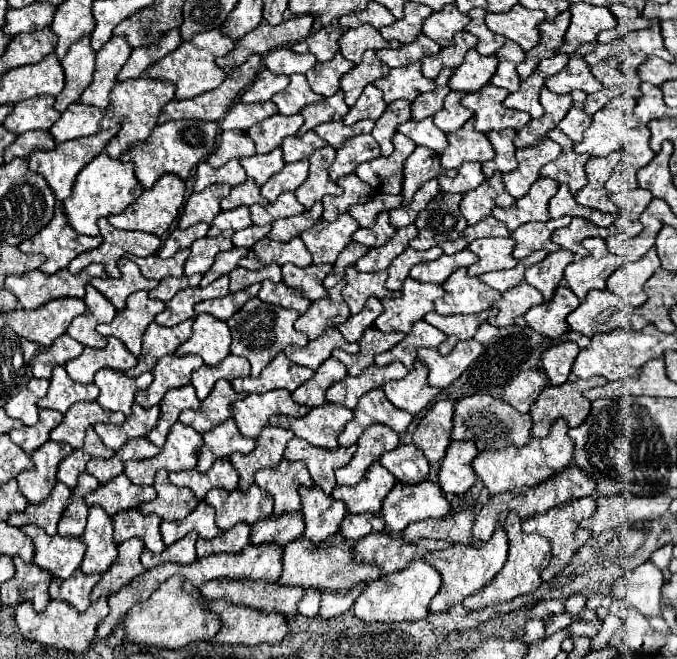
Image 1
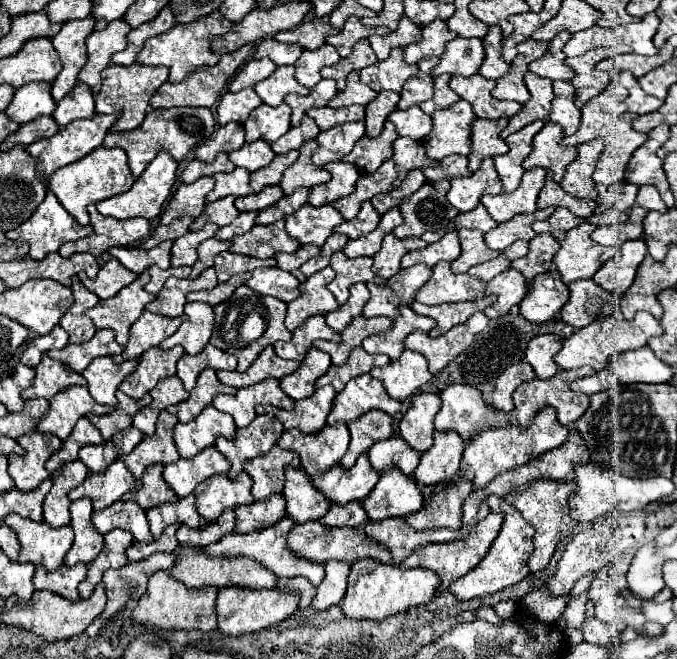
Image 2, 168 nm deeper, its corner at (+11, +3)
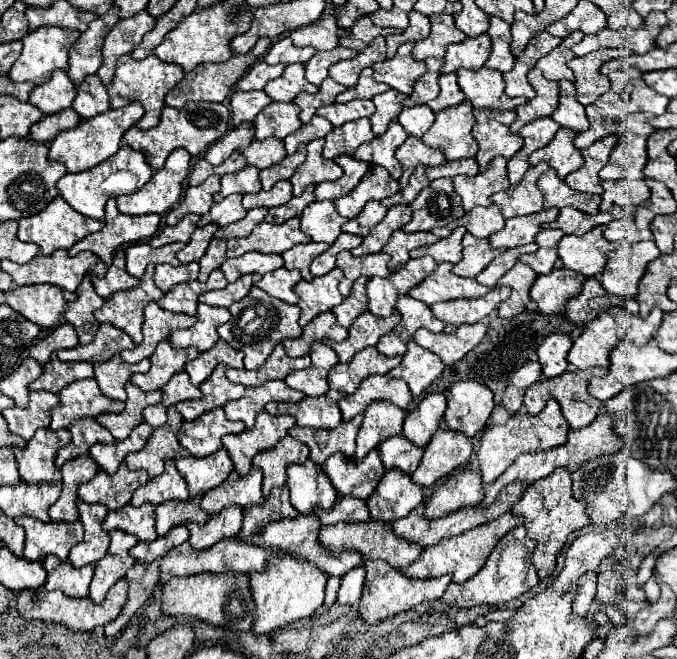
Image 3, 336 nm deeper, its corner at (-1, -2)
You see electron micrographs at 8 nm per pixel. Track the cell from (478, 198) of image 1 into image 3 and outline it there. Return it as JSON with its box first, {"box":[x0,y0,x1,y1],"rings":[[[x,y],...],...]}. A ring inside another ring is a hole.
{"box":[452,157,510,211],"rings":[[[496,157],[490,163],[488,171],[478,173],[476,177],[458,175],[452,181],[454,181],[454,191],[460,195],[462,207],[466,211],[472,211],[478,205],[488,207],[492,203],[490,201],[492,193],[506,191],[510,187],[508,177],[506,177],[506,159],[504,157]]]}

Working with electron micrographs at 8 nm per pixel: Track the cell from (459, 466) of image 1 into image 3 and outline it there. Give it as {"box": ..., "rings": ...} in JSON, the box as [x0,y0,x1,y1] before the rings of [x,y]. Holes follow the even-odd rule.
{"box":[412,429,472,487],"rings":[[[440,429],[432,437],[432,445],[424,449],[424,457],[412,479],[420,487],[430,487],[438,479],[450,475],[454,469],[466,465],[472,455],[472,441],[456,431]]]}

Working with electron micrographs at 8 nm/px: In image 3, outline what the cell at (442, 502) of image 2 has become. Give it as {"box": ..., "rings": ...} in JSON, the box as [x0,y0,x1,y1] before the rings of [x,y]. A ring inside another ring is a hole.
{"box":[424,471,484,521],"rings":[[[478,471],[454,473],[426,501],[424,517],[428,521],[440,519],[446,517],[448,513],[454,513],[456,509],[476,507],[478,503],[482,503],[482,499],[484,499],[484,487]]]}

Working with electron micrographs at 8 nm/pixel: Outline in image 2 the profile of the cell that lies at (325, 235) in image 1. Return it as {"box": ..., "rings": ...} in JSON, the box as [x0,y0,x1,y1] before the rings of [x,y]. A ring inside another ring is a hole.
{"box":[286,204,342,246],"rings":[[[304,204],[294,214],[286,218],[286,230],[290,236],[294,236],[300,244],[316,244],[322,246],[326,238],[332,234],[334,226],[342,224],[340,212],[332,208],[330,204],[324,206],[312,206]]]}

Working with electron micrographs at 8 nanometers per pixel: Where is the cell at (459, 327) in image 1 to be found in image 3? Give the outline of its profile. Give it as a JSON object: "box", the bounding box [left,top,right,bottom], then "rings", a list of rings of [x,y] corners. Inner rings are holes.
{"box":[430,287,510,333],"rings":[[[502,287],[502,289],[492,289],[488,295],[478,297],[478,299],[458,299],[458,301],[434,303],[430,309],[432,309],[432,315],[436,315],[440,321],[446,323],[444,331],[452,333],[460,325],[478,323],[482,317],[496,311],[498,305],[506,301],[508,297],[510,297],[510,291]]]}

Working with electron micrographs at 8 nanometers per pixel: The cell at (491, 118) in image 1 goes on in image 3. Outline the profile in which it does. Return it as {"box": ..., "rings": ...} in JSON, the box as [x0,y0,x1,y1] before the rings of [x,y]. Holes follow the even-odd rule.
{"box":[458,69,524,111],"rings":[[[460,69],[458,71],[458,85],[464,91],[466,99],[476,107],[476,109],[492,109],[492,111],[514,111],[516,107],[524,105],[524,97],[510,99],[506,97],[504,105],[504,79],[498,71],[494,69]]]}

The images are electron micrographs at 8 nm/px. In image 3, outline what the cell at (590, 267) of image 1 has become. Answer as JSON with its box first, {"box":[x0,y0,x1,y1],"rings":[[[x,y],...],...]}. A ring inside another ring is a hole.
{"box":[558,227,614,277],"rings":[[[594,227],[580,237],[564,235],[558,243],[558,255],[564,267],[582,273],[584,277],[596,277],[604,271],[608,249],[614,249],[614,245],[604,239],[602,227]]]}

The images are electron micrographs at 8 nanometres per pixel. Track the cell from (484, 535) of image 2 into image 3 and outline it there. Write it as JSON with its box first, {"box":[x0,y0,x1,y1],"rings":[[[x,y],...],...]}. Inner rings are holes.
{"box":[402,513,522,583],"rings":[[[504,513],[502,517],[498,517],[490,523],[484,523],[478,529],[470,529],[468,533],[462,533],[462,535],[452,537],[452,539],[444,539],[438,545],[432,545],[428,549],[424,549],[420,553],[420,557],[410,567],[406,567],[402,573],[408,575],[408,577],[416,577],[416,579],[432,579],[432,577],[442,577],[446,573],[452,573],[454,583],[464,583],[466,579],[474,577],[484,567],[484,563],[486,563],[488,555],[492,553],[492,549],[496,547],[496,543],[510,529],[520,527],[520,525],[522,525],[522,517],[516,517],[512,513]]]}

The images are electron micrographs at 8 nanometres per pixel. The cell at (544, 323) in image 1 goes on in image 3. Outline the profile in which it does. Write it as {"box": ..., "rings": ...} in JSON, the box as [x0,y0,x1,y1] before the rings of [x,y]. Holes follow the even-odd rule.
{"box":[530,269,584,315],"rings":[[[554,269],[548,275],[538,275],[530,289],[532,301],[538,303],[542,315],[558,313],[566,307],[568,299],[576,297],[582,291],[584,277],[568,269]]]}

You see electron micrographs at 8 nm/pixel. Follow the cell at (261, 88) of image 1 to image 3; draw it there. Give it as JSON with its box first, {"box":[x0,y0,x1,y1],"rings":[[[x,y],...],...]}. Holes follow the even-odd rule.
{"box":[236,61,284,91],"rings":[[[258,61],[254,63],[248,73],[236,83],[240,91],[252,91],[252,89],[264,89],[264,85],[270,81],[270,79],[276,79],[280,77],[284,71],[284,65],[268,65],[264,61]]]}

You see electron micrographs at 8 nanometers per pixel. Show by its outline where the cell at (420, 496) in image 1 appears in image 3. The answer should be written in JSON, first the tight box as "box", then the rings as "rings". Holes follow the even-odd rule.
{"box":[366,469,422,523],"rings":[[[388,469],[372,497],[366,499],[366,505],[374,521],[392,523],[414,511],[422,499],[422,487],[416,485],[408,473]]]}

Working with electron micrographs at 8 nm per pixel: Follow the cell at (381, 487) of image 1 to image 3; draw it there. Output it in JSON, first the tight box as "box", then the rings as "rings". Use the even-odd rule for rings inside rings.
{"box":[322,449,386,499],"rings":[[[372,449],[362,463],[354,463],[354,459],[336,453],[328,457],[322,469],[338,495],[350,495],[356,499],[368,499],[370,493],[376,491],[380,477],[386,471],[376,449]]]}

